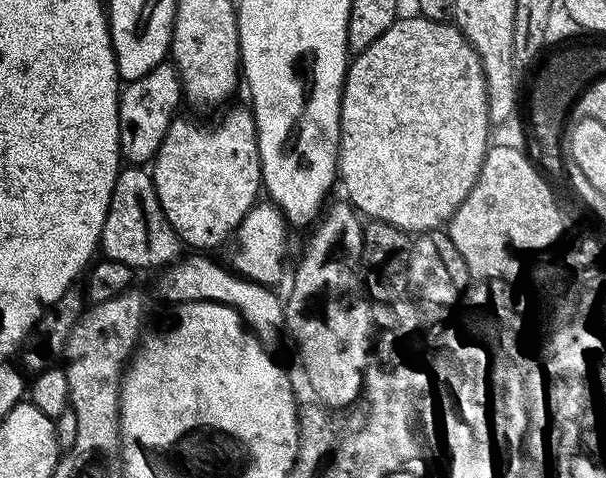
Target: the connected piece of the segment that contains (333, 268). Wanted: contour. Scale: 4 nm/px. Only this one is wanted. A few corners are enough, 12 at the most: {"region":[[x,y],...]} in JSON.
{"region":[[326,204],[285,301],[331,411],[373,361],[363,221]]}

